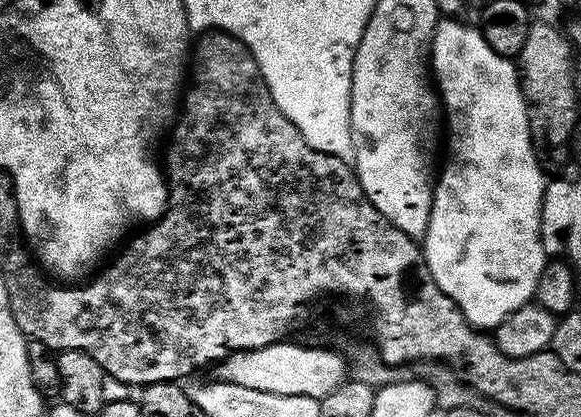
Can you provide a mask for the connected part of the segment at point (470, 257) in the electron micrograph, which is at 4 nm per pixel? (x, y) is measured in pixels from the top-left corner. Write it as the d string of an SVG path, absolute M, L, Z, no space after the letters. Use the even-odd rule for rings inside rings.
M459 19L440 20L439 24L435 26L435 37L431 41L429 65L433 70L433 81L437 86L442 108L445 110L445 129L446 132L447 129L451 132L451 138L448 141L446 138L445 141L448 165L444 169L442 166L435 181L431 214L427 231L421 238L421 248L437 287L441 287L441 291L445 291L445 295L449 295L449 299L453 299L453 303L457 303L457 307L463 312L470 325L474 325L480 331L491 331L496 325L501 324L510 313L517 311L522 305L528 304L534 298L537 279L541 279L541 271L549 260L548 253L543 250L543 240L541 239L541 207L543 206L545 188L545 170L540 167L533 151L533 143L529 135L527 104L523 98L523 88L519 85L516 62L510 57L497 55L497 51L493 51L493 47L489 47L489 43L485 43L482 32L476 26L474 29L471 25L462 25L463 23Z

